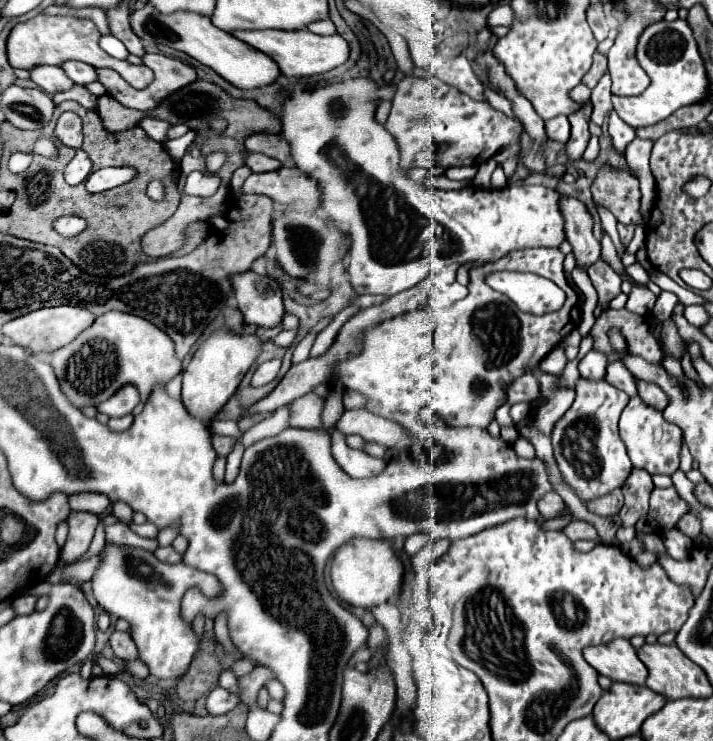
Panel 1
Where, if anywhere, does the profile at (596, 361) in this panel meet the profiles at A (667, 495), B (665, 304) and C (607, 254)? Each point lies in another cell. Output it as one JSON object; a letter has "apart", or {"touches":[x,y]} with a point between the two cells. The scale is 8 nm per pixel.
{"A":"apart","B":"apart","C":"apart"}

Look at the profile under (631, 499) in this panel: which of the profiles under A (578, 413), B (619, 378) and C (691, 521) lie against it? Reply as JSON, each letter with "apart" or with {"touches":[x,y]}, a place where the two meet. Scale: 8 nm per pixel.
{"A":{"touches":[627,477]},"B":"apart","C":"apart"}

